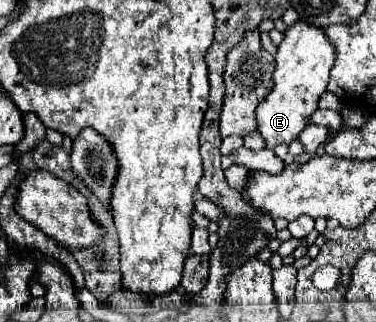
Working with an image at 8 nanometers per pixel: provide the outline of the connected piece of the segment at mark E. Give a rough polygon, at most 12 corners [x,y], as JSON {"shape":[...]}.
{"shape":[[307,22],[285,30],[257,104],[269,150],[309,126],[335,50]]}

